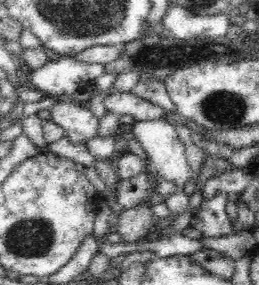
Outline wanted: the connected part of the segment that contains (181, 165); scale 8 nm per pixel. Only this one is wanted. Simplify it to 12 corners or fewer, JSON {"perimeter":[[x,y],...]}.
{"perimeter":[[163,120],[130,127],[164,181],[183,192],[194,179],[177,126]]}

